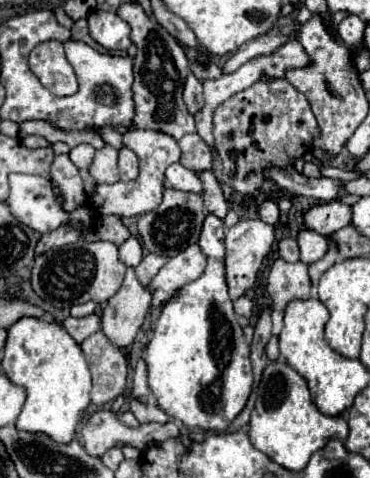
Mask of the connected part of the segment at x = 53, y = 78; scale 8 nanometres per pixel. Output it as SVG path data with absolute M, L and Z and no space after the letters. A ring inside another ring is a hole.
M45 41L31 55L31 69L53 95L67 97L79 89L75 71L65 59L65 51L59 41Z

